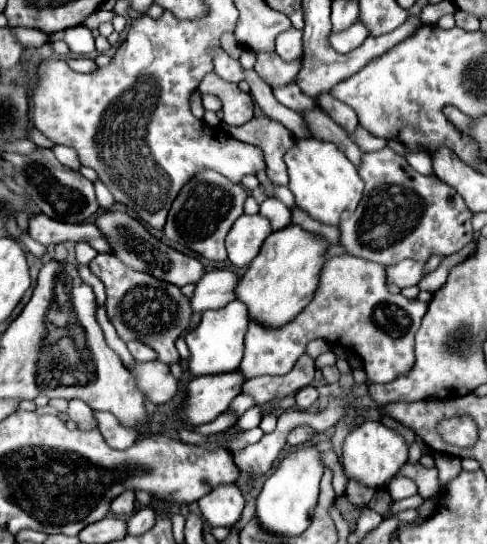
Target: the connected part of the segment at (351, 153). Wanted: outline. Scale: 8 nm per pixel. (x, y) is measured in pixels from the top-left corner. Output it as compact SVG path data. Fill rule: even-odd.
M317 107L317 109L309 111L309 113L303 113L303 117L305 117L307 127L309 127L309 131L313 133L313 137L335 143L355 167L361 165L361 155L363 155L361 149L359 149L357 143L349 137L349 133L347 133L341 125L337 125L327 113L323 113L323 111Z

